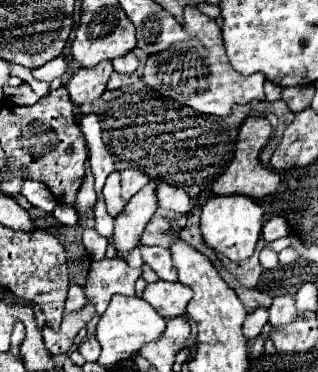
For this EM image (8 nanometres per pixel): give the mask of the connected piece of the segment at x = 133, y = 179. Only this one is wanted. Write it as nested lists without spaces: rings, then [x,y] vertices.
[[[132,168],[122,170],[120,178],[122,178],[122,198],[124,198],[124,202],[128,202],[138,190],[142,190],[150,182],[150,178],[146,174],[132,170]]]

